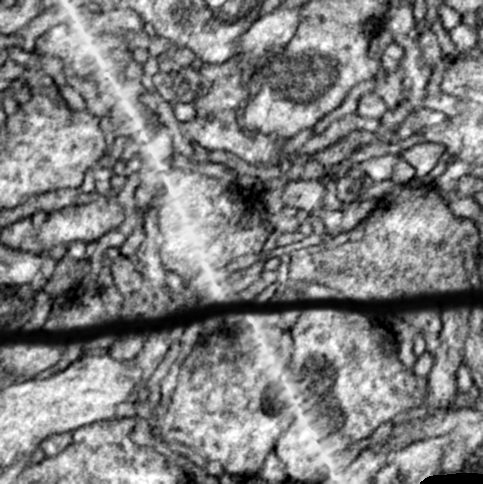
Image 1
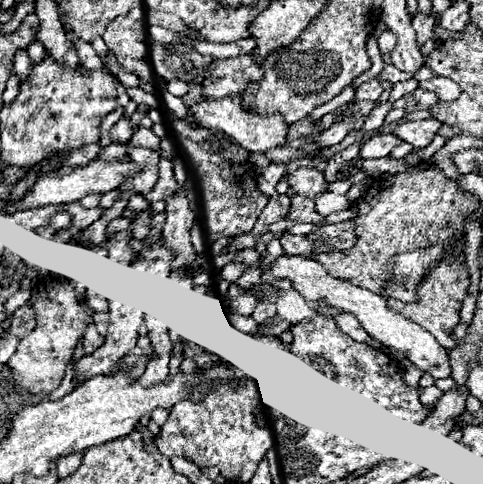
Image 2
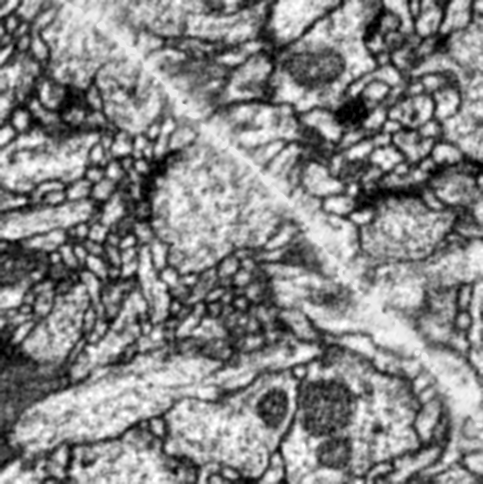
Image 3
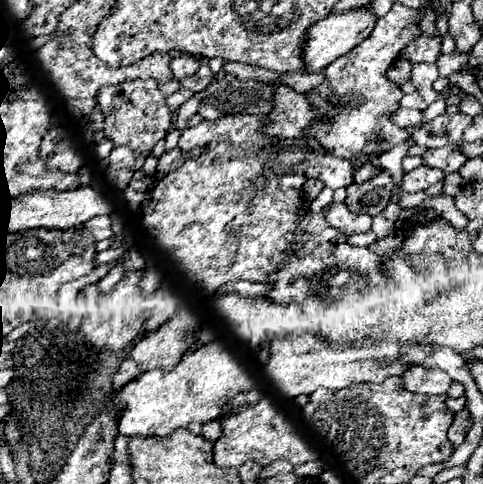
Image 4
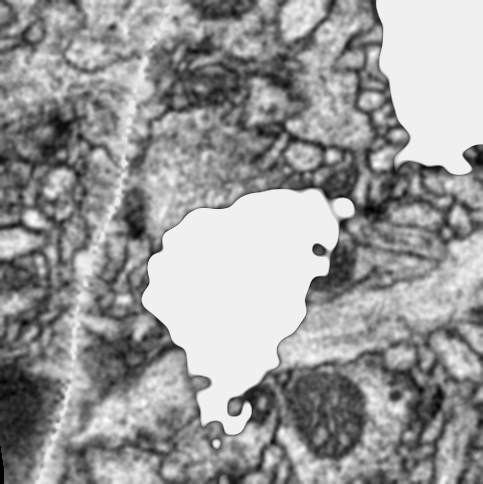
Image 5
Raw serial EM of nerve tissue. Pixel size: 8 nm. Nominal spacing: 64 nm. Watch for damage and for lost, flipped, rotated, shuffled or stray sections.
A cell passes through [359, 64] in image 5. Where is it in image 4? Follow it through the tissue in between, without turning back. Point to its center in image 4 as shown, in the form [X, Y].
[401, 72]

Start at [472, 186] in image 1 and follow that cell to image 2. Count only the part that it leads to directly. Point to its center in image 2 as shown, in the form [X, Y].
[472, 159]

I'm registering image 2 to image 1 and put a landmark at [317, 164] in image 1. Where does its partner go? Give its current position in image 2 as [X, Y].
[309, 148]

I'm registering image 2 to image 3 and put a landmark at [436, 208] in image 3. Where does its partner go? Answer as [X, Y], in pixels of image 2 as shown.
[449, 181]

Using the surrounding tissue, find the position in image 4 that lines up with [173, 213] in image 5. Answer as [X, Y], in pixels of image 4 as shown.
[185, 234]

